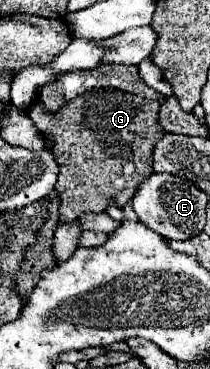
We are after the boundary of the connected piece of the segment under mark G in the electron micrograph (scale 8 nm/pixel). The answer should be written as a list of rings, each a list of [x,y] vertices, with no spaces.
[[[96,88],[90,92],[84,92],[82,96],[70,100],[60,112],[48,114],[40,100],[32,102],[30,108],[26,108],[26,114],[32,118],[34,126],[44,134],[52,136],[56,140],[54,156],[60,166],[60,176],[56,182],[56,192],[60,194],[60,222],[74,222],[80,214],[86,212],[104,212],[110,204],[116,204],[118,208],[124,208],[132,196],[138,190],[138,184],[146,180],[152,170],[152,150],[156,142],[162,138],[164,130],[158,124],[158,100],[146,100],[122,90],[112,88]]]

